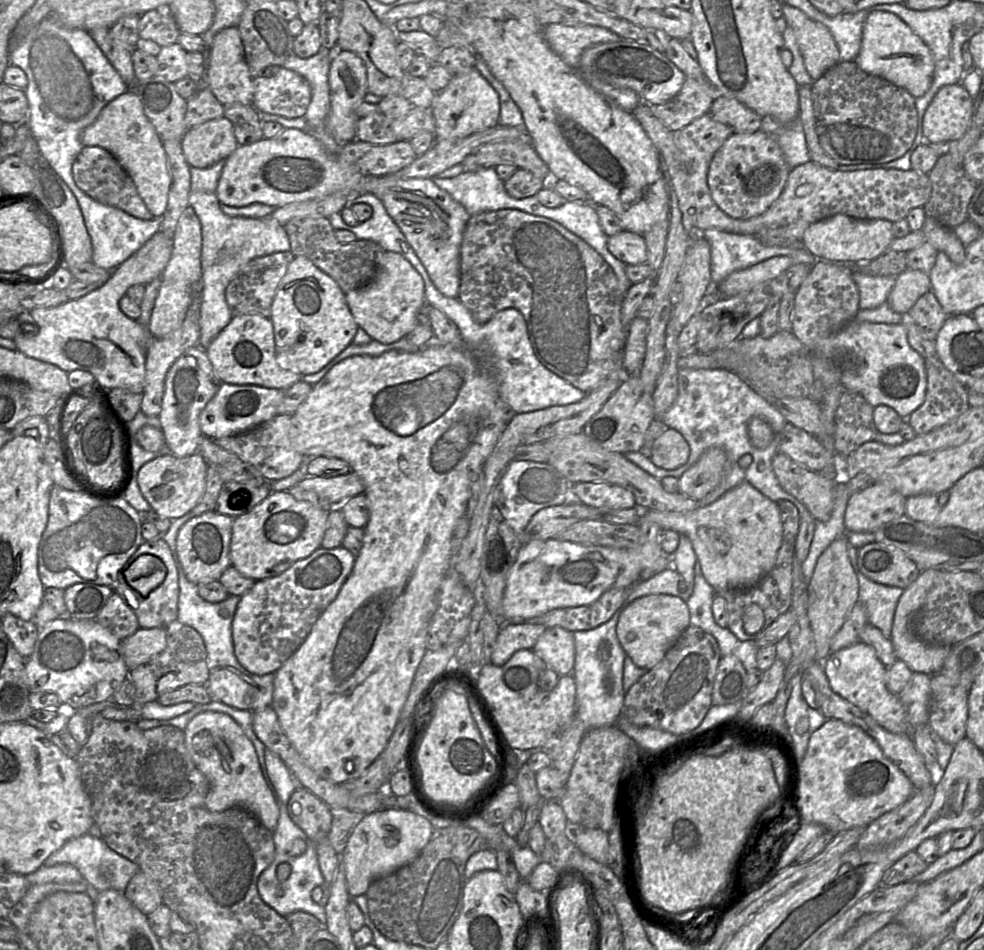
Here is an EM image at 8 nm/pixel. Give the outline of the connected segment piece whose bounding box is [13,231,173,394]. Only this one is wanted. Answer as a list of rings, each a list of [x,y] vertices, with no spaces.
[[[157,231],[138,251],[116,267],[109,279],[97,289],[56,307],[31,308],[30,314],[36,325],[30,323],[22,325],[21,333],[18,333],[13,340],[16,349],[28,357],[53,364],[67,373],[74,370],[88,371],[95,377],[97,383],[108,389],[122,388],[142,394],[145,387],[146,351],[152,335],[137,320],[127,317],[121,311],[119,301],[131,286],[146,285],[159,277],[170,260],[172,249],[173,239],[168,238],[162,231]]]

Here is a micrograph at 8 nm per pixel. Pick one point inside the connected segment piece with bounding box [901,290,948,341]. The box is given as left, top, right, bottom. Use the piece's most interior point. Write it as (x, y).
(927, 313)

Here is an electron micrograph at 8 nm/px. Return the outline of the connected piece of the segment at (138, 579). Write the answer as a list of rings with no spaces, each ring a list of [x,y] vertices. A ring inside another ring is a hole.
[[[151,554],[141,555],[125,573],[128,584],[143,597],[160,586],[166,575],[165,564]]]

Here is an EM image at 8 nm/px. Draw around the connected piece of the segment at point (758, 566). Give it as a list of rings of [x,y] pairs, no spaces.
[[[748,482],[739,484],[711,504],[698,507],[693,511],[641,510],[640,518],[643,515],[661,529],[674,530],[690,539],[702,573],[716,594],[751,587],[759,583],[773,568],[777,551],[782,542],[783,527],[777,503],[764,496]]]

